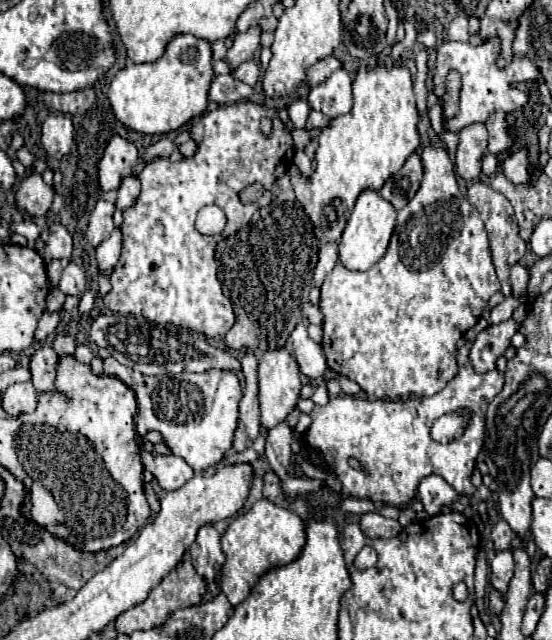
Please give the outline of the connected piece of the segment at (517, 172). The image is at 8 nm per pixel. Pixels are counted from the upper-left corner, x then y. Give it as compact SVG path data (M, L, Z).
M524 150L518 154L512 154L510 158L506 158L502 170L506 178L512 180L514 184L526 184L530 178L528 176L528 154Z

